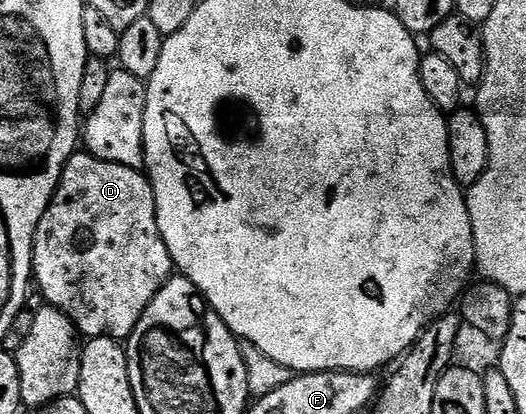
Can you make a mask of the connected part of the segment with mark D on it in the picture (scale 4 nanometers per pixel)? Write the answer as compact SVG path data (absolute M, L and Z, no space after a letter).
M87 152L73 154L71 160L64 166L56 195L52 198L52 203L46 208L46 212L36 229L36 239L32 245L32 273L35 285L38 290L40 286L41 292L44 293L43 301L47 305L53 306L54 309L61 310L85 339L114 338L126 340L130 337L138 324L138 320L142 320L142 312L146 312L150 300L154 300L156 293L168 283L169 278L173 277L174 274L172 257L166 248L166 240L162 240L162 232L158 228L156 197L151 182L140 170L135 170L129 166L107 162Z

